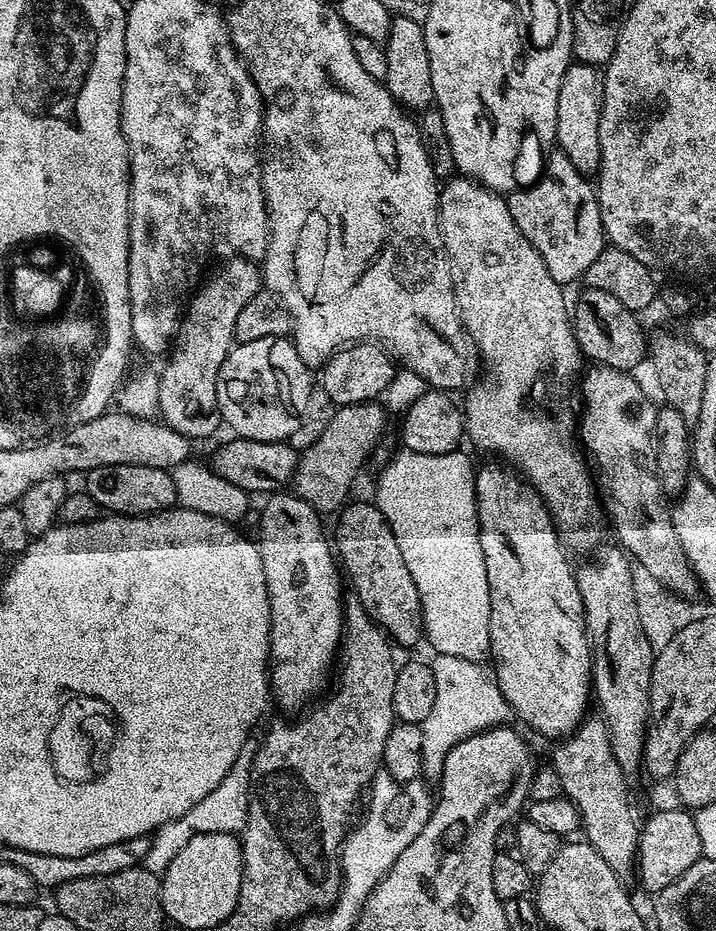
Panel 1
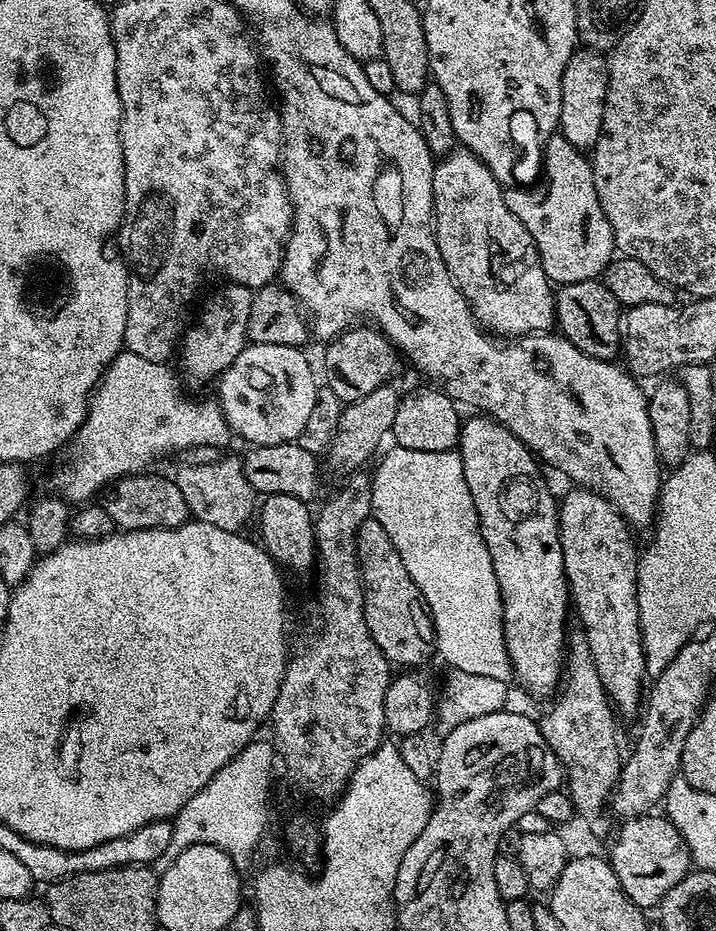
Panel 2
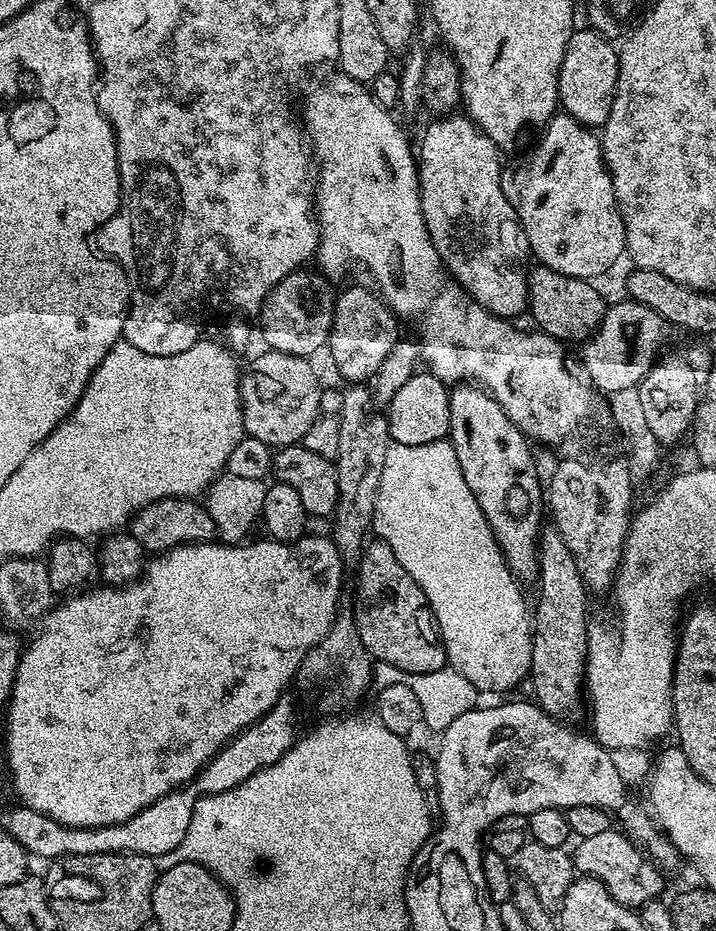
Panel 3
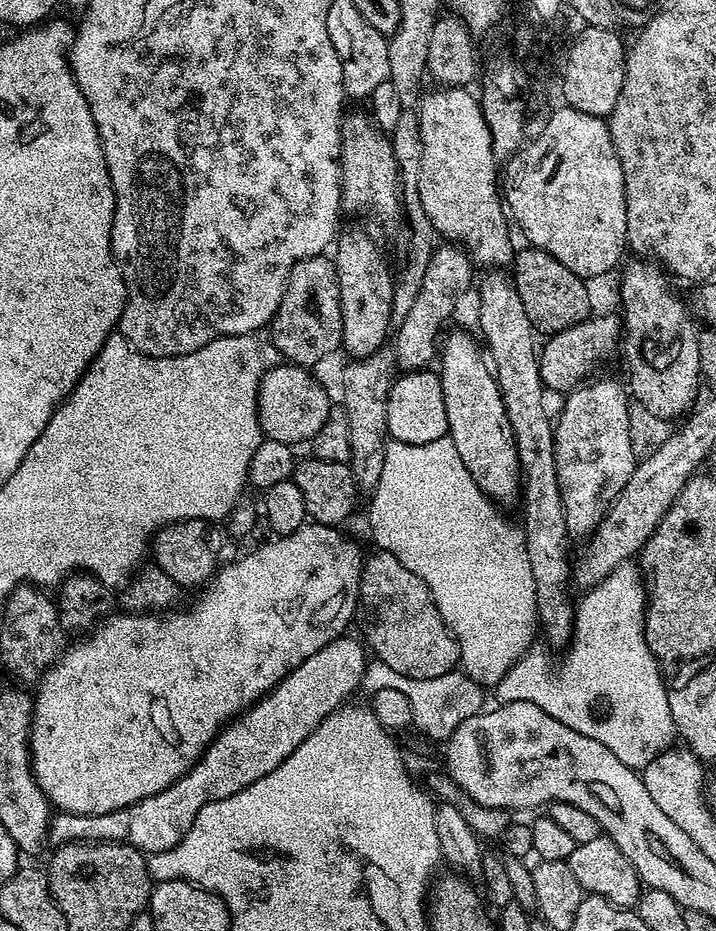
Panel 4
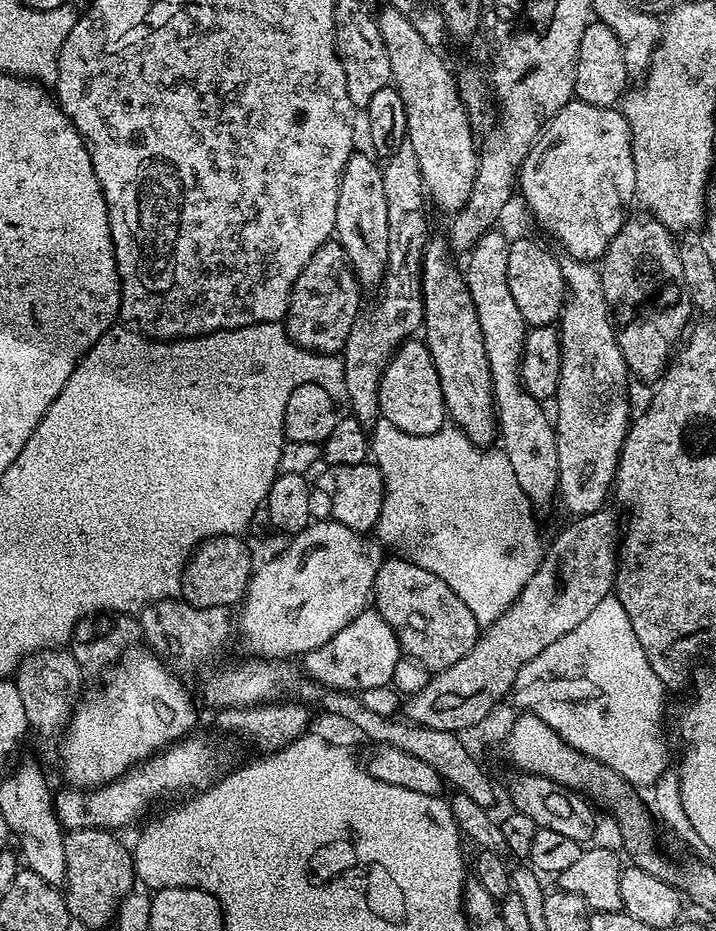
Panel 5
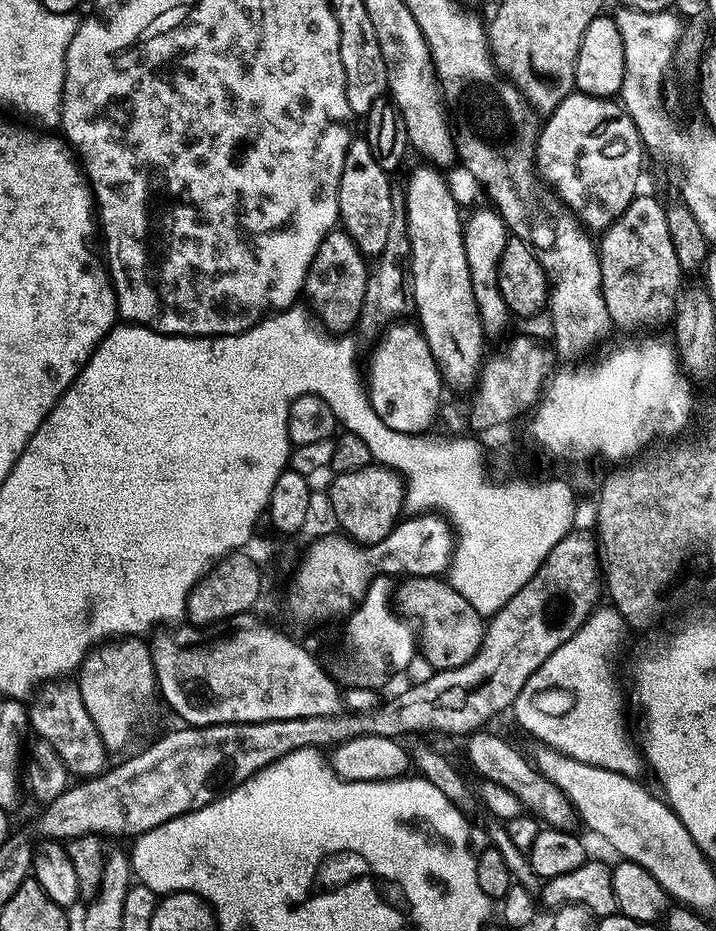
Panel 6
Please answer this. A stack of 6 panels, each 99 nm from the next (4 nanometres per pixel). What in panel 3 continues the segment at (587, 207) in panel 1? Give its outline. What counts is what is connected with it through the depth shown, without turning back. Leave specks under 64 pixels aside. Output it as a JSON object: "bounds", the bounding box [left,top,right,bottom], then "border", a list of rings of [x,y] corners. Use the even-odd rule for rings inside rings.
{"bounds":[501,114,626,281],"border":[[[567,114],[553,116],[541,132],[528,161],[516,173],[505,171],[501,175],[502,194],[514,206],[531,255],[535,259],[537,256],[541,265],[558,274],[591,281],[626,252],[624,223],[616,209],[612,176],[604,165],[600,137]]]}

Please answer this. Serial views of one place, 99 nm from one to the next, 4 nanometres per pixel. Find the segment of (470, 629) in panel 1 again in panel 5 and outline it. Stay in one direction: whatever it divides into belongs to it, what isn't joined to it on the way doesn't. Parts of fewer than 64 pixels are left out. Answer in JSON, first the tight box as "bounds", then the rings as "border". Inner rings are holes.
{"bounds":[370,418,542,626],"border":[[[380,418],[370,432],[370,456],[384,479],[384,501],[374,529],[375,539],[389,549],[397,548],[397,553],[422,566],[422,570],[442,578],[482,626],[493,624],[522,594],[526,582],[534,578],[542,555],[537,513],[522,486],[518,486],[503,451],[488,451],[481,451],[455,426],[445,426],[429,436],[415,436]]]}

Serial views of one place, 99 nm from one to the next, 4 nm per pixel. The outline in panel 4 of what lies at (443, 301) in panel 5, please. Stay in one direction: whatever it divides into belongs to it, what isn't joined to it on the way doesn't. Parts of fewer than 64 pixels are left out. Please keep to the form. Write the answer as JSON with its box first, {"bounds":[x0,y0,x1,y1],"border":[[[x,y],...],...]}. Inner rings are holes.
{"bounds":[438,332,522,502],"border":[[[452,332],[443,337],[438,352],[438,375],[446,402],[448,435],[458,450],[458,458],[462,458],[466,470],[470,470],[474,482],[485,496],[496,502],[512,500],[515,496],[517,499],[522,477],[514,430],[510,426],[504,395],[496,384],[493,369],[478,340],[477,344],[468,332]]]}

